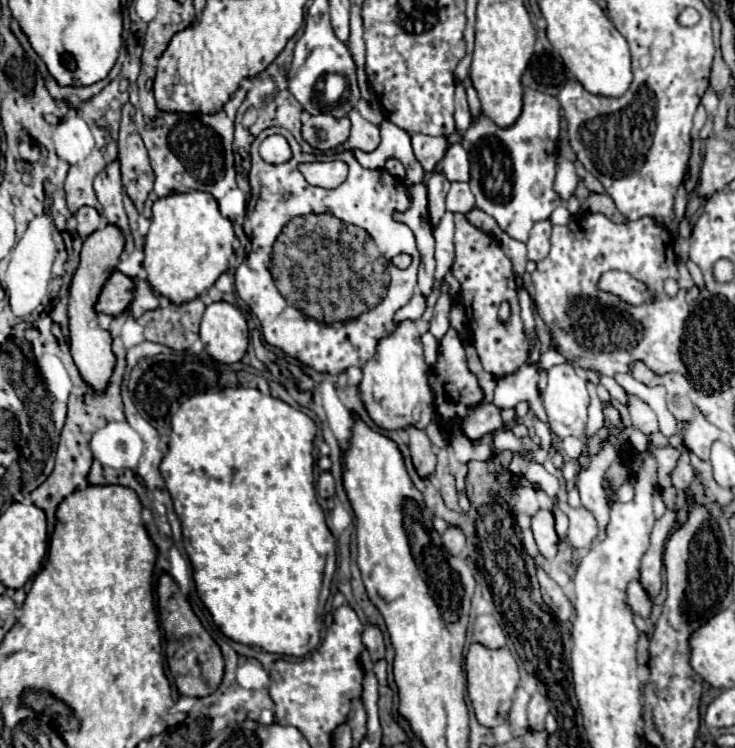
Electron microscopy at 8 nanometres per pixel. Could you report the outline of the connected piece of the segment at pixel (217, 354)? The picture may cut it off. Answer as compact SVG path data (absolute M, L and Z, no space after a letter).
M214 302L202 316L200 340L214 360L234 364L242 360L248 348L246 318L228 302Z

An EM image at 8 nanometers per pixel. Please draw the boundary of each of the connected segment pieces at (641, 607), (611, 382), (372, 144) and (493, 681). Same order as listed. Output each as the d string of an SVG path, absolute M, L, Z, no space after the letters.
M632 580L628 584L628 606L640 614L642 618L648 618L650 610L652 610L652 600L648 598L648 594L644 592L644 588L640 586L638 580Z
M600 376L600 384L606 386L606 390L610 392L610 396L612 396L614 400L618 400L618 402L624 404L624 406L628 406L628 394L626 394L626 390L624 390L624 388L614 380L614 378Z
M356 108L350 110L348 118L352 122L352 130L350 130L350 136L348 136L348 146L352 150L360 148L364 152L374 150L380 144L380 128L376 124L368 122Z
M478 642L470 644L470 650L466 654L466 678L468 678L468 696L472 700L472 706L476 708L478 722L488 728L496 728L504 724L508 720L514 692L520 682L518 664L512 658L510 650L508 648L490 650Z

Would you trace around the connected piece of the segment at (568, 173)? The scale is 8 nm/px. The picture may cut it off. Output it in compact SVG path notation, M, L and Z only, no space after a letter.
M560 162L560 172L556 174L556 192L560 194L562 200L568 200L574 194L578 176L574 172L572 162Z

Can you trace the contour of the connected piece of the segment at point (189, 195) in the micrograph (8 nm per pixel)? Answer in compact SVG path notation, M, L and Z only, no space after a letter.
M192 190L158 198L152 206L152 226L144 238L146 258L142 266L150 286L174 304L200 296L228 270L228 260L234 254L234 240L232 222L220 214L212 194Z

